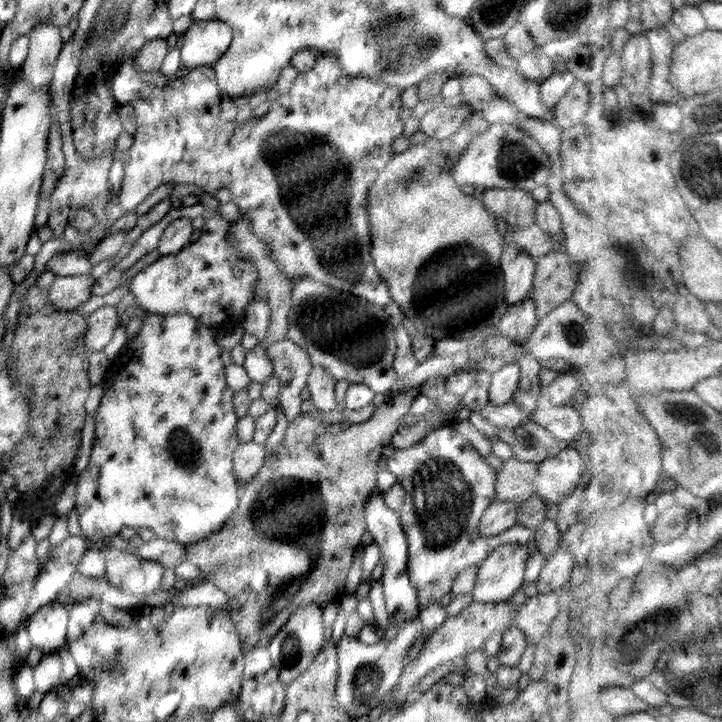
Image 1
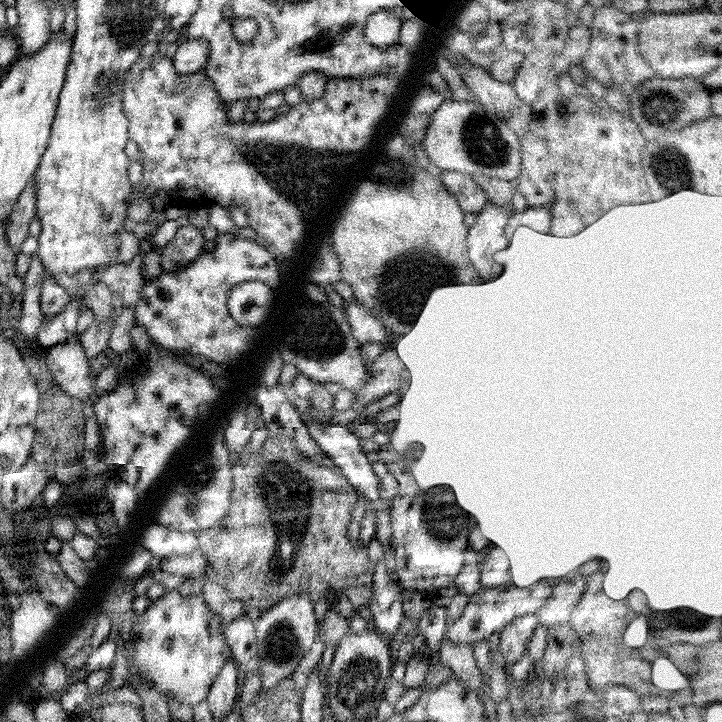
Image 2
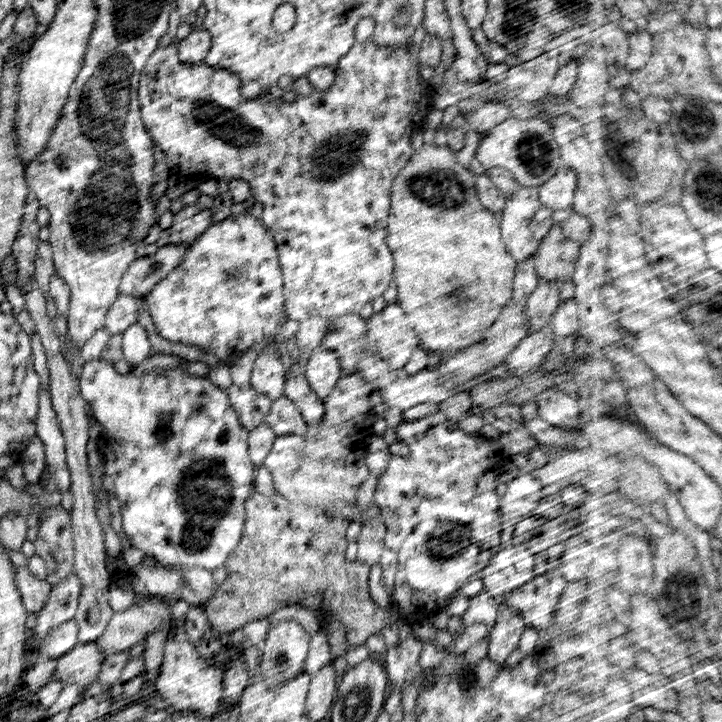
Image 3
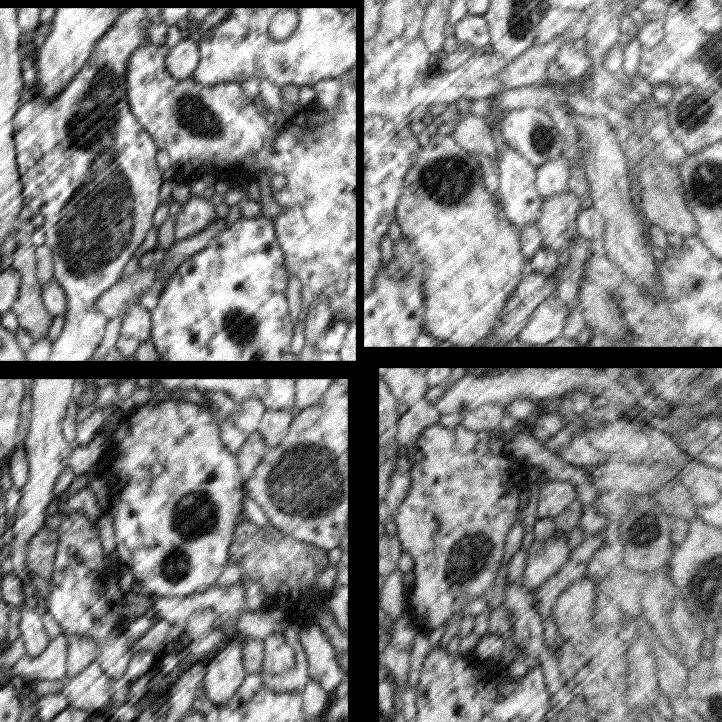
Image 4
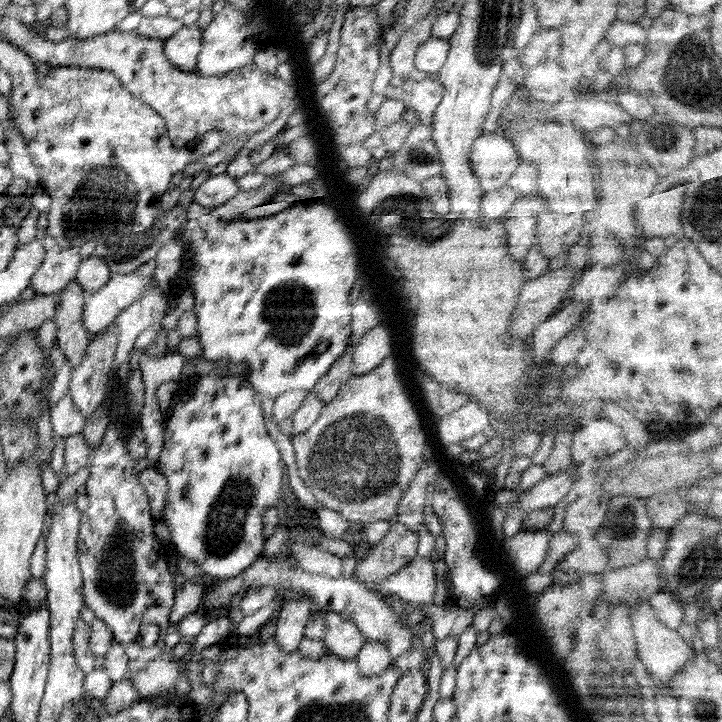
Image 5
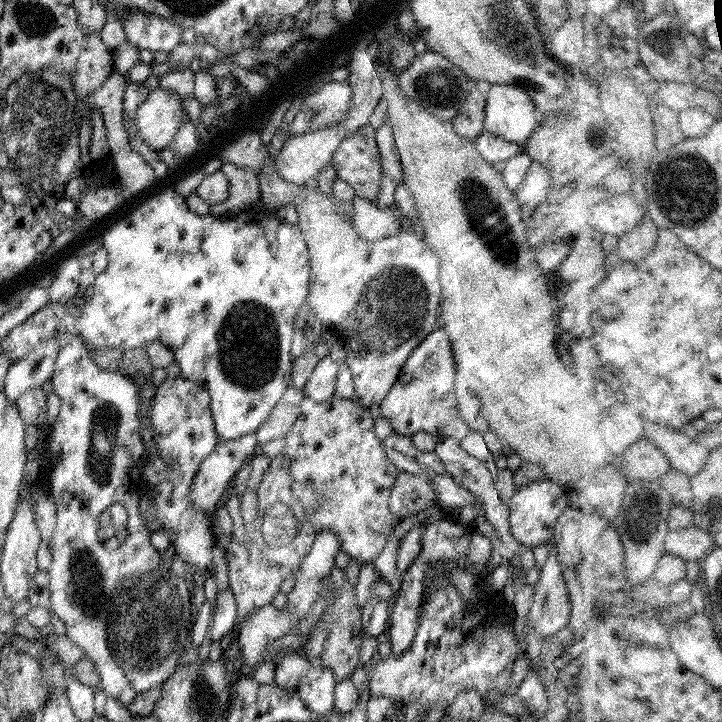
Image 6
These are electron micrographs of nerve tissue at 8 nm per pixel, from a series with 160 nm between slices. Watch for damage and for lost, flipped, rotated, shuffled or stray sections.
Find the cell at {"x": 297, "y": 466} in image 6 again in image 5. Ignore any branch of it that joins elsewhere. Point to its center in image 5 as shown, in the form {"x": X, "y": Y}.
{"x": 359, "y": 456}

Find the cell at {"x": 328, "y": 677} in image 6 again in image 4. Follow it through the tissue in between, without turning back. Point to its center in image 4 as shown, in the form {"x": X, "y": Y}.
{"x": 279, "y": 658}

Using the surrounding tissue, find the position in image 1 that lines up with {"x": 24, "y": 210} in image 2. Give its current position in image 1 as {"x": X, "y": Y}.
{"x": 36, "y": 202}

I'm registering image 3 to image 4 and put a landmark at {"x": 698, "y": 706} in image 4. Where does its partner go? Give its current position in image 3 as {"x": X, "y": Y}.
{"x": 681, "y": 699}

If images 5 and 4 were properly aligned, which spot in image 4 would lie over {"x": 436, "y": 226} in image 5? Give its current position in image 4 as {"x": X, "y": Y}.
{"x": 457, "y": 197}

